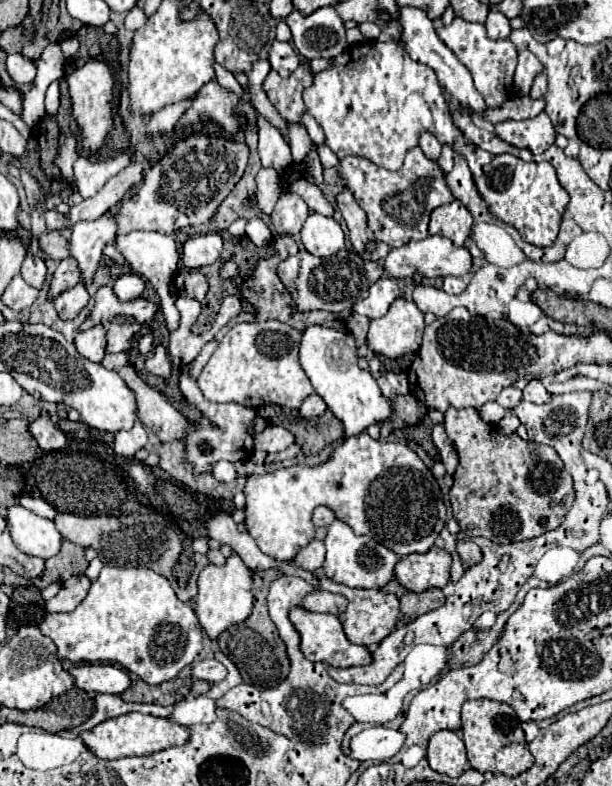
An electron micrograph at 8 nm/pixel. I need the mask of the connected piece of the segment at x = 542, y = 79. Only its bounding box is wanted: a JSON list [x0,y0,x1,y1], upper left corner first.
[529,72,547,98]

